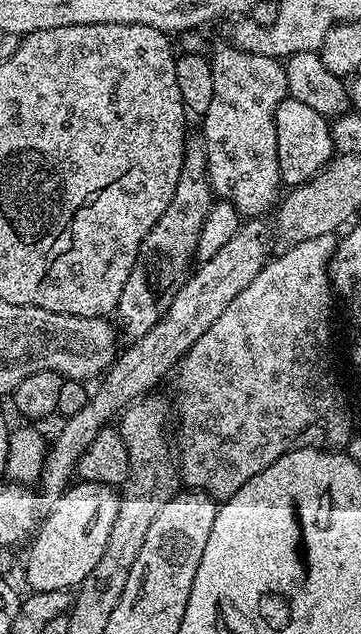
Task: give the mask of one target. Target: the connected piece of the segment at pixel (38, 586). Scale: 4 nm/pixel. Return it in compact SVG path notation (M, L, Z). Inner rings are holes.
M75 481L59 498L53 499L54 511L41 519L36 533L29 539L30 551L26 554L26 582L31 591L56 592L73 591L100 564L104 548L108 548L108 536L112 536L112 524L116 524L119 491L112 486L95 482Z

